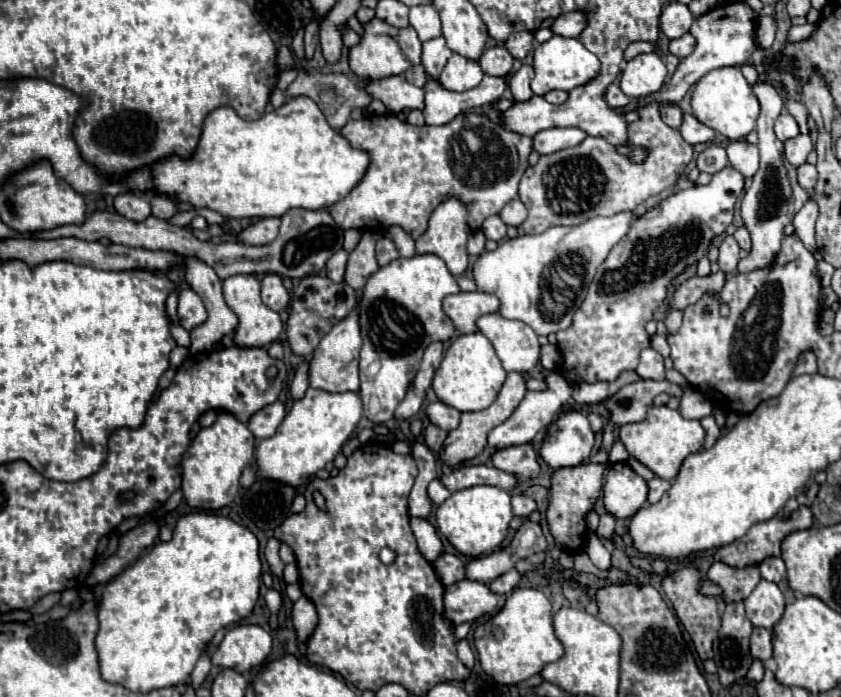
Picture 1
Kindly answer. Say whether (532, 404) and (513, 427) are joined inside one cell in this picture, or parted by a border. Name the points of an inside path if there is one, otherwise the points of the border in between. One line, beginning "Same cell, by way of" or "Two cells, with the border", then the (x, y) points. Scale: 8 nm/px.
Same cell, by way of (521, 415)

